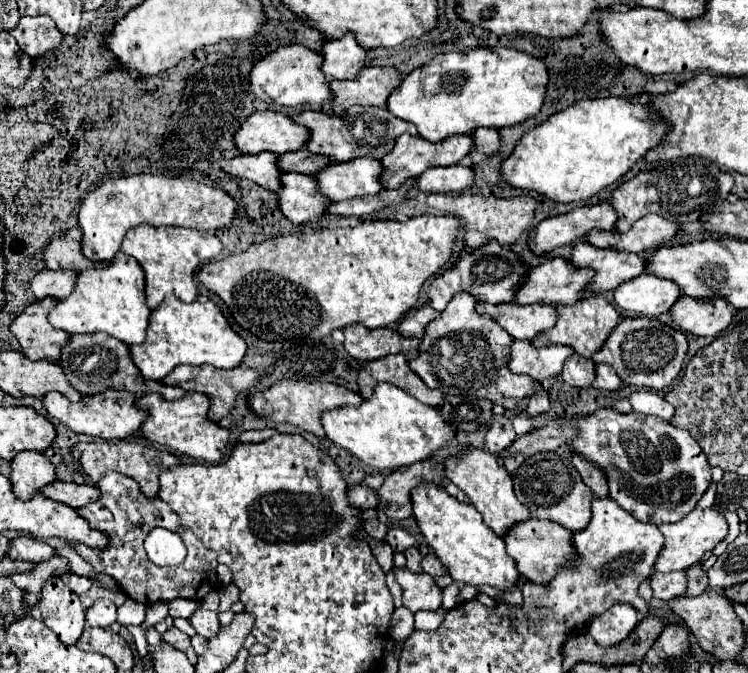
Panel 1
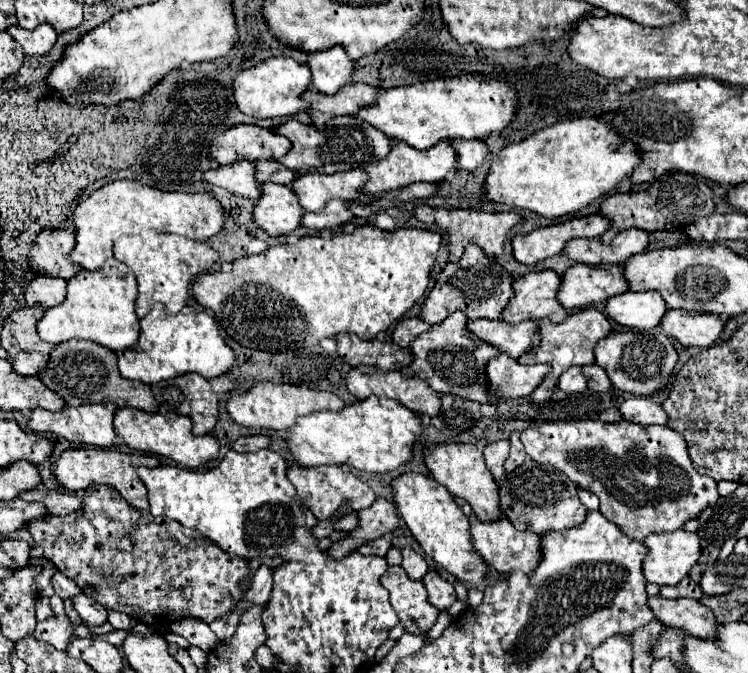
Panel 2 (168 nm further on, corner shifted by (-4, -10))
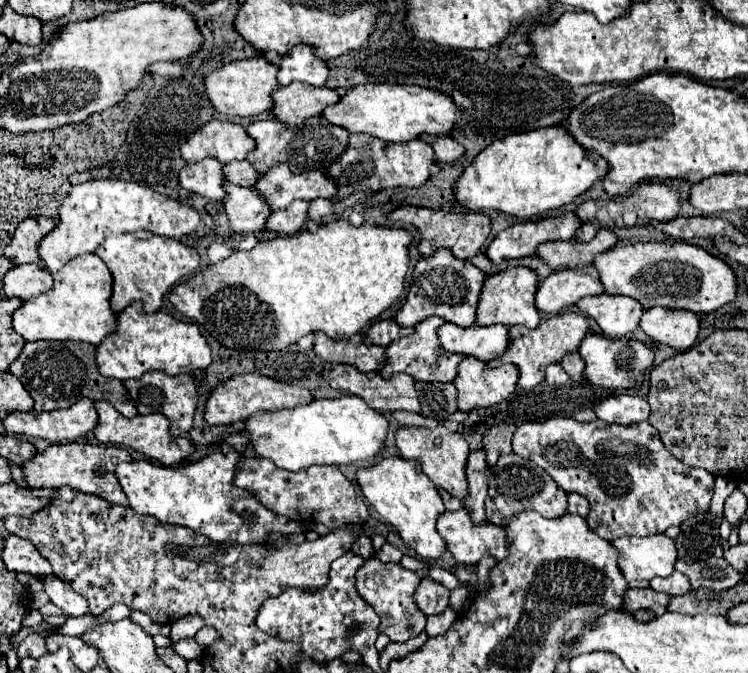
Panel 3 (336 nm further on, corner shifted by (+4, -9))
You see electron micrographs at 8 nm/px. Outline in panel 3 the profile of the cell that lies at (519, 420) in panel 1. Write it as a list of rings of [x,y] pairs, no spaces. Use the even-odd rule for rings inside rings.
[[[554,417],[544,423],[522,423],[512,439],[512,449],[516,455],[534,461],[538,467],[548,471],[548,475],[566,493],[580,493],[590,503],[588,523],[606,541],[624,535],[654,535],[664,533],[670,525],[682,525],[696,513],[704,513],[710,507],[714,477],[706,469],[692,469],[680,463],[662,443],[660,433],[648,423],[634,425],[608,425],[600,419],[590,423],[580,423],[574,419]]]

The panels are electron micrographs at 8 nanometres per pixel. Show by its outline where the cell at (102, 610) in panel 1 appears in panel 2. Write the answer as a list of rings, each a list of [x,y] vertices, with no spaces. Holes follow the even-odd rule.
[[[80,592],[80,594],[72,596],[70,600],[72,600],[74,610],[80,614],[82,622],[92,624],[92,626],[100,626],[108,620],[108,612],[104,612],[104,608],[100,608],[100,604],[94,598]]]

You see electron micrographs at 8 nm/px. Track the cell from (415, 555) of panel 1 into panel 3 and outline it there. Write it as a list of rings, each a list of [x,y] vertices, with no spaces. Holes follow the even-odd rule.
[[[386,543],[380,551],[374,551],[374,557],[378,557],[384,563],[400,563],[402,559],[402,551],[390,543]]]

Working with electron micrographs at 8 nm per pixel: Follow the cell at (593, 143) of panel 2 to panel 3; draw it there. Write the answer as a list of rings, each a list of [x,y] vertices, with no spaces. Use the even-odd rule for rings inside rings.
[[[544,127],[508,135],[488,145],[456,183],[456,199],[472,211],[498,209],[520,219],[534,219],[560,209],[608,175],[608,161],[582,149],[564,127]]]

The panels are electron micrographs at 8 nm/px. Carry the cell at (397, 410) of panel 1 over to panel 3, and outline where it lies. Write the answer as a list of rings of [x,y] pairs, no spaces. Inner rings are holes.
[[[356,395],[314,399],[312,403],[290,411],[284,409],[274,413],[256,413],[246,421],[246,429],[258,457],[272,459],[276,467],[288,471],[300,471],[310,465],[326,463],[372,463],[374,457],[384,451],[388,427],[388,419],[380,411],[368,407],[368,403]]]

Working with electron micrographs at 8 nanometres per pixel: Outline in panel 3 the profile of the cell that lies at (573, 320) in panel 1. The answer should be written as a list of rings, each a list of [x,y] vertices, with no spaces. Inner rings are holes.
[[[558,313],[554,317],[542,319],[540,325],[536,329],[528,329],[528,327],[512,327],[510,329],[510,345],[506,349],[506,353],[492,361],[492,367],[500,367],[504,363],[514,363],[520,369],[520,381],[518,385],[522,389],[534,389],[536,385],[540,385],[544,381],[544,371],[548,365],[552,363],[560,363],[564,355],[578,351],[584,335],[590,331],[588,327],[588,317],[582,313]]]

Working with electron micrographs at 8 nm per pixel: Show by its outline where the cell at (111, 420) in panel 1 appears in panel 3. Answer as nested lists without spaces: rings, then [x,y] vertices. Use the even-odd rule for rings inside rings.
[[[80,399],[78,403],[74,403],[68,409],[56,409],[56,411],[50,411],[50,413],[20,413],[20,411],[14,411],[14,413],[8,413],[4,417],[4,429],[8,433],[26,435],[26,437],[42,437],[50,443],[78,441],[78,439],[90,435],[94,431],[96,423],[98,423],[98,413],[96,413],[94,401],[90,401],[90,399]]]

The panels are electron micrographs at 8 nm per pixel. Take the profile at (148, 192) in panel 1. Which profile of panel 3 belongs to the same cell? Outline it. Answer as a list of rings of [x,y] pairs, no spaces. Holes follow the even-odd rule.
[[[100,179],[86,181],[72,189],[60,207],[60,221],[56,229],[40,241],[40,257],[48,271],[54,275],[60,267],[70,263],[74,257],[84,253],[96,253],[100,241],[106,235],[122,235],[132,231],[150,231],[156,235],[166,235],[180,239],[182,233],[192,233],[200,223],[200,213],[190,205],[176,201],[172,197],[154,193],[148,187],[122,181],[122,179]]]

